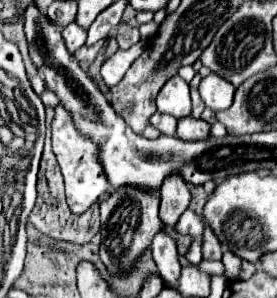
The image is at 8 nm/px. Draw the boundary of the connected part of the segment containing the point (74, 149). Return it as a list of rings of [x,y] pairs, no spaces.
[[[59,104],[55,110],[55,120],[53,120],[53,152],[57,156],[57,162],[61,166],[63,178],[65,178],[65,192],[67,192],[67,204],[73,210],[73,214],[85,212],[93,202],[101,200],[109,192],[113,192],[113,186],[107,184],[103,168],[97,160],[97,148],[91,144],[89,138],[81,136],[75,126],[71,116],[63,110]]]

